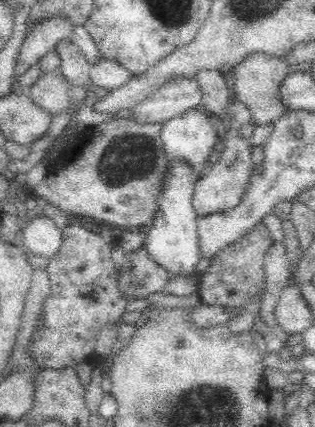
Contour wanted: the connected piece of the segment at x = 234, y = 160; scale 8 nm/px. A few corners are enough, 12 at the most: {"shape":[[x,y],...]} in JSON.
{"shape":[[229,105],[224,149],[196,180],[199,218],[232,209],[244,194],[252,146],[240,135],[248,106]]}

